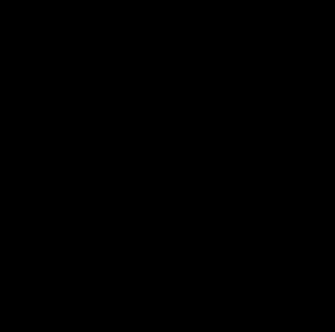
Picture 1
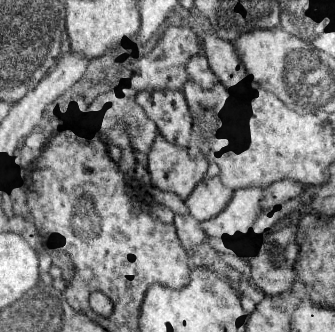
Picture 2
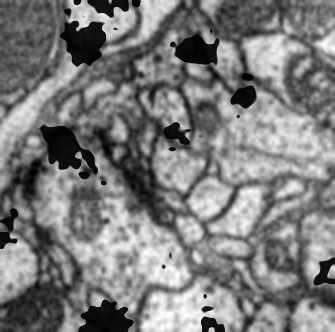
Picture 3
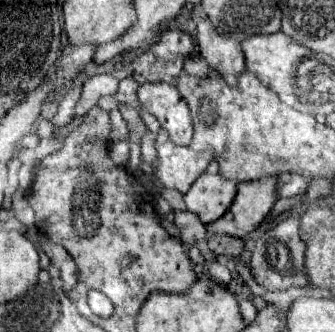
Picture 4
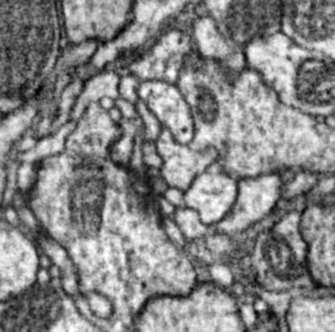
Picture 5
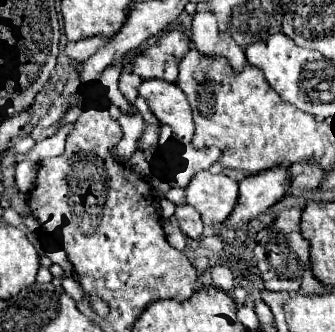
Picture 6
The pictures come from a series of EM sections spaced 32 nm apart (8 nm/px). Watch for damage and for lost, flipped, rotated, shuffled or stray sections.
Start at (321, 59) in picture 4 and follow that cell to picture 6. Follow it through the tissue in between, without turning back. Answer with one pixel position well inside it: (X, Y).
(326, 93)

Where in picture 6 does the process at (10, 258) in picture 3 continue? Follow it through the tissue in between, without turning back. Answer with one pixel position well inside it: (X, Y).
(0, 261)

